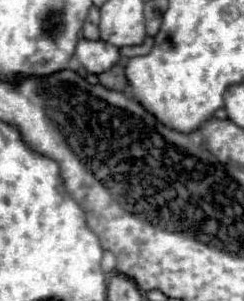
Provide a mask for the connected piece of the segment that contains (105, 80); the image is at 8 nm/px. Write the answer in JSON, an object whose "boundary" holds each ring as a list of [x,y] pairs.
{"boundary":[[[115,65],[111,67],[109,71],[101,73],[99,75],[99,83],[107,89],[113,89],[113,91],[125,91],[127,87],[127,79],[125,79],[125,67],[123,65]]]}

